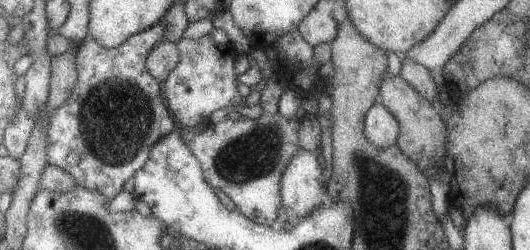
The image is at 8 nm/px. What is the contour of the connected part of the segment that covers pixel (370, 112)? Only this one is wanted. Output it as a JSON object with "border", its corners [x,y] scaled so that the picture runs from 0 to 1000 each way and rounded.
{"border":[[[721,416],[694,432],[685,480],[685,532],[709,592],[732,592],[745,576],[753,504],[747,476]]]}

